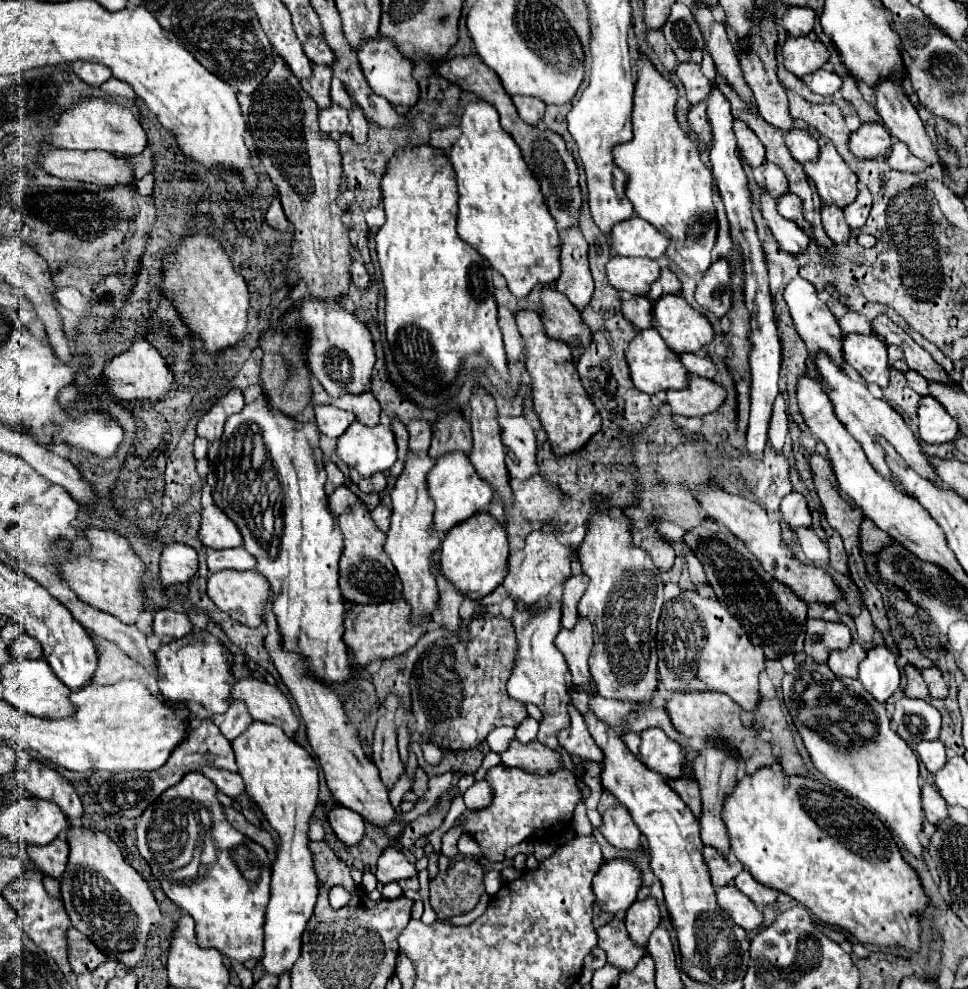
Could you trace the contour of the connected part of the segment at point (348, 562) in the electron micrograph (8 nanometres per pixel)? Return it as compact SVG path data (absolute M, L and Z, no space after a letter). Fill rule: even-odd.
M340 486L328 496L328 506L344 534L344 550L340 556L340 590L344 600L352 604L382 604L400 600L400 578L382 548L386 534L374 524L364 502L348 486Z

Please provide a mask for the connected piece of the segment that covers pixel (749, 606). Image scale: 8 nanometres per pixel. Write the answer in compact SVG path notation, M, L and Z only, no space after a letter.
M706 518L700 522L700 526L688 530L684 534L684 544L696 554L696 558L702 562L704 570L706 570L706 578L714 590L714 594L718 596L718 600L724 606L730 606L730 612L734 614L734 618L742 624L746 636L750 638L750 642L754 646L760 646L764 650L764 656L768 660L776 660L784 656L784 648L788 648L788 652L796 654L800 650L804 650L804 636L806 636L806 602L796 596L794 592L790 592L790 588L782 586L778 580L774 580L764 568L762 564L758 564L758 558L746 548L746 544L742 544L742 540L738 540L726 526Z

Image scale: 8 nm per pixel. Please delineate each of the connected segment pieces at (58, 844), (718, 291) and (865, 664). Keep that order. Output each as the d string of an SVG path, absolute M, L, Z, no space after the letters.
M60 834L56 840L52 840L46 846L26 846L26 852L32 860L32 864L46 876L62 880L62 874L66 870L66 860L70 854L68 840L64 834Z
M724 258L712 262L712 266L702 274L702 280L696 286L696 302L714 316L726 316L732 298L730 268Z
M886 646L868 650L868 656L860 662L858 680L880 704L886 704L886 700L896 692L896 686L900 686L900 670L894 654Z

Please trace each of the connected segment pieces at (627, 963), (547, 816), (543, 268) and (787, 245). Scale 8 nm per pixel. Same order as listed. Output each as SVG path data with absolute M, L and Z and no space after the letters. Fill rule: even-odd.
M616 916L612 922L598 928L596 932L598 932L598 946L606 952L608 964L618 968L620 972L628 972L644 956L644 950L634 946L632 940L628 938L624 920L620 916Z
M498 764L486 772L486 780L492 788L492 802L480 810L466 810L458 818L458 824L462 826L464 834L470 834L480 844L490 862L502 862L506 850L522 840L544 838L550 832L554 834L566 828L574 816L576 804L582 798L578 782L566 768L560 768L550 776L540 776Z
M470 102L462 112L460 130L462 136L448 152L458 184L458 234L506 278L516 298L524 298L534 286L546 286L560 276L556 222L542 200L538 182L522 160L520 148L502 130L492 104Z
M762 194L760 204L762 204L762 216L764 216L768 228L772 230L778 246L790 254L806 252L810 238L792 220L786 220L776 212L776 198Z

